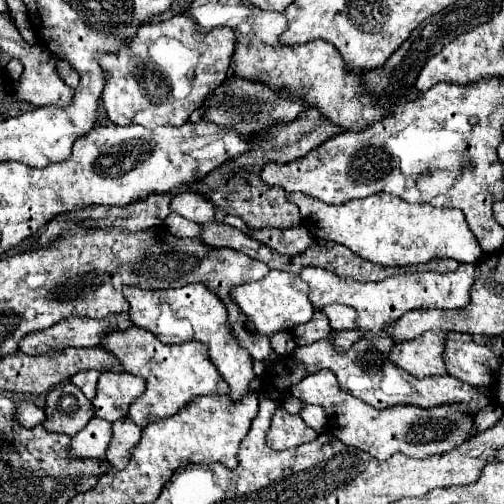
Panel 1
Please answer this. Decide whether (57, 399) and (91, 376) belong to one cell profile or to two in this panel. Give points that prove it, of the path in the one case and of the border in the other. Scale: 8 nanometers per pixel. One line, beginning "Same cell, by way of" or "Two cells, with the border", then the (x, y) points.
Two cells, with the border (70, 380), (72, 384), (77, 385), (77, 387), (83, 392), (83, 395), (89, 401), (92, 401)

